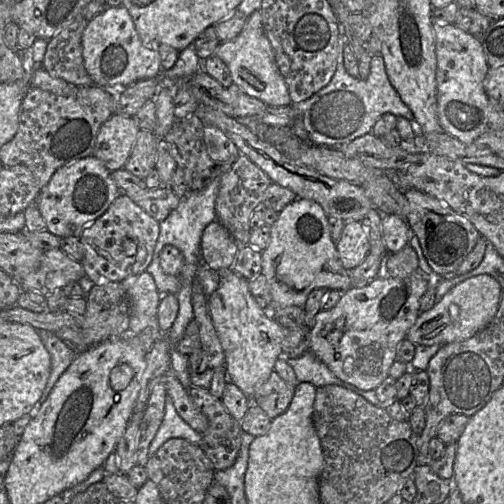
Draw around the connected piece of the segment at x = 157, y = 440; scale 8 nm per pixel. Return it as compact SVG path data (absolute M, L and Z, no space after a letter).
M166 396L165 411L162 422L149 446L149 457L152 456L164 442L171 438L183 438L192 444L201 446L202 434L194 430L177 413L170 396Z

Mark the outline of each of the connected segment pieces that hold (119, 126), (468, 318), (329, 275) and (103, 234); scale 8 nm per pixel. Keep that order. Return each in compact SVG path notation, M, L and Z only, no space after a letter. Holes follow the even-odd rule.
M113 114L100 127L93 155L110 171L124 168L137 140L140 128L132 118Z
M487 274L464 280L450 289L430 310L420 313L405 338L414 345L423 346L442 346L469 339L482 331L493 319L502 290L500 284Z
M296 198L279 212L278 219L270 228L269 243L261 252L261 274L266 277L269 284L273 307L297 306L303 308L308 295L315 289L347 291L353 287L350 272L341 264L331 237L327 216L319 204L311 200Z
M121 193L104 214L85 226L81 232L79 239L83 245L84 257L80 263L86 277L95 284L106 281L121 282L130 275L146 272L153 257L159 232L159 222L131 198ZM127 238L137 244L137 252L134 256L126 256L123 252L122 242Z

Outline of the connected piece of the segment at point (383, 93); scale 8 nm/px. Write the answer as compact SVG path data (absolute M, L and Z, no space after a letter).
M338 23L336 70L330 82L308 99L291 104L294 120L289 129L305 143L339 148L370 133L376 121L386 113L413 121L413 113L401 100L388 79L381 55L371 57L370 73L366 79L361 80L346 72L343 63L345 45L348 45L345 30Z

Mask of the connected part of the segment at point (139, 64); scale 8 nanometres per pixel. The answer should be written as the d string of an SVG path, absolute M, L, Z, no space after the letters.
M107 6L86 26L82 34L84 66L95 85L104 89L126 88L162 73L160 43L143 43L125 6Z

